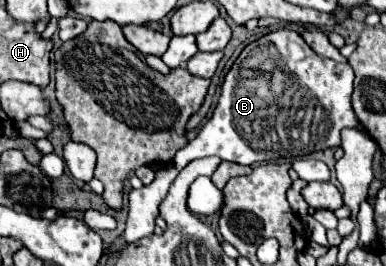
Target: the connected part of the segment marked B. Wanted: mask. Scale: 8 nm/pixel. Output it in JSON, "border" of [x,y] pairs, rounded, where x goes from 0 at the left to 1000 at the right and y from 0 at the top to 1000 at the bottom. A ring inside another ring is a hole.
{"border":[[[759,113],[697,120],[671,143],[671,158],[640,173],[583,286],[578,353],[547,451],[448,586],[443,617],[402,654],[396,692],[334,722],[324,902],[355,910],[396,880],[402,812],[412,805],[412,767],[433,737],[438,699],[459,654],[510,594],[567,586],[573,602],[650,624],[681,602],[764,594],[858,549],[873,556],[883,541],[883,489],[930,466],[909,398],[915,293],[909,248],[904,263],[878,263],[873,233],[816,203]],[[692,218],[702,218],[702,301],[687,316],[676,233]]]}

